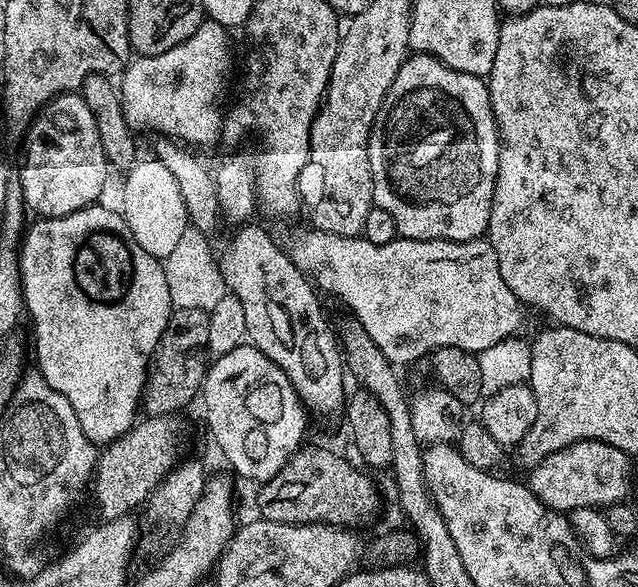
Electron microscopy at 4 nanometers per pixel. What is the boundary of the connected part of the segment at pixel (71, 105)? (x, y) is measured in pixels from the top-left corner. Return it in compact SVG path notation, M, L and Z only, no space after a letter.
M80 93L56 94L33 119L24 146L25 163L19 167L19 173L26 207L32 213L34 210L34 215L42 218L71 216L71 212L79 212L100 199L97 197L105 190L105 181L111 175L111 167L103 152L103 140L99 140L99 128L95 128L95 116L91 116L91 108L87 108Z

